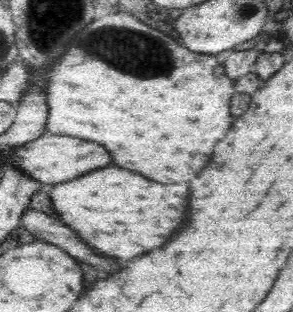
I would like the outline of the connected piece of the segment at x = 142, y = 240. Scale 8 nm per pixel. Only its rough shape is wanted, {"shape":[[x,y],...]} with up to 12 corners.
{"shape":[[108,166],[50,190],[54,218],[132,260],[186,220],[188,186]]}

